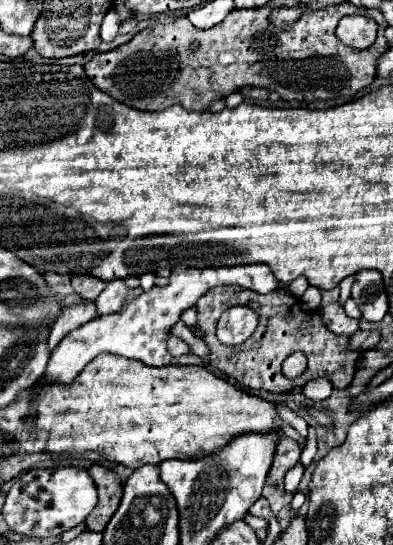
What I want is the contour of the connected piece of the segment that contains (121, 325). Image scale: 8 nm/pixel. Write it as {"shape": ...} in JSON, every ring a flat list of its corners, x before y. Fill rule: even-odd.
{"shape":[[264,264,202,268,202,270,176,266,164,288,154,286,148,292,142,292,130,304,126,304,120,312,94,318,94,320,86,322,84,326,68,332,60,340,60,344,52,350,44,378,58,380,62,384,70,384,84,370,84,366,88,362,92,362,98,354,112,352,112,350,120,356,144,358,144,364,148,364,148,366,168,366,172,362,172,354,166,346,166,340,170,336,172,326,176,322,180,322,180,316,184,310,196,306,198,298,216,284,238,284,238,286,258,292,258,294,268,294,278,288,278,282,276,282,270,266,264,266]]}

